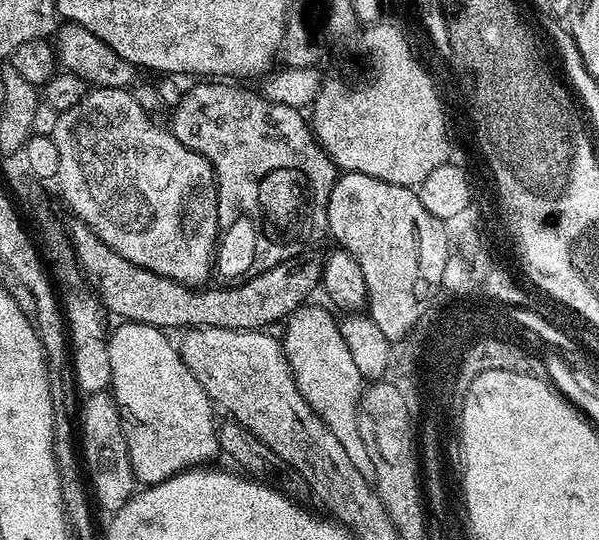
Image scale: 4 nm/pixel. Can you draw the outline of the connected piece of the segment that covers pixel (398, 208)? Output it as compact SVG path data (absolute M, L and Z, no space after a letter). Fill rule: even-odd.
M342 173L337 183L331 188L331 196L327 204L328 233L340 249L346 250L359 264L363 271L363 280L367 280L367 313L379 324L383 336L390 340L398 340L405 333L412 331L417 323L426 317L430 309L435 290L440 288L443 268L448 256L448 238L444 232L442 219L431 216L427 208L423 208L420 193L410 187L399 184L387 184L383 180L375 180L375 176Z

